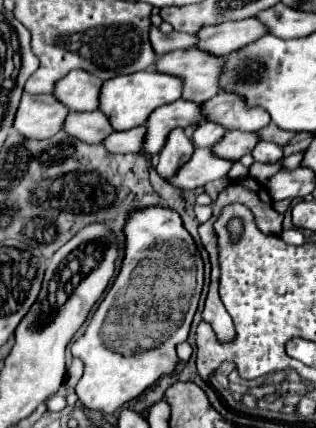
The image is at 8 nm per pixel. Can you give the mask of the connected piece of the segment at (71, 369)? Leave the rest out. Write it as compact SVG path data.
M74 358L67 369L65 383L71 387L75 387L83 375L83 370L83 362L80 359Z

